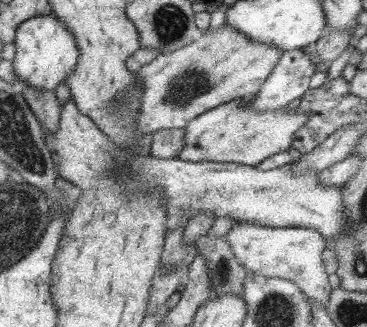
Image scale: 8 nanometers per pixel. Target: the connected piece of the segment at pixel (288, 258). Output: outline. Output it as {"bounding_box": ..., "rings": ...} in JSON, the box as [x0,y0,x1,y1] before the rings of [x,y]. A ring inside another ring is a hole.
{"bounding_box":[225,222,334,308],"rings":[[[240,222],[225,234],[235,257],[245,271],[269,278],[282,278],[295,282],[313,302],[326,308],[334,289],[329,282],[328,272],[323,262],[326,246],[325,236],[310,227],[258,226],[253,222]]]}

